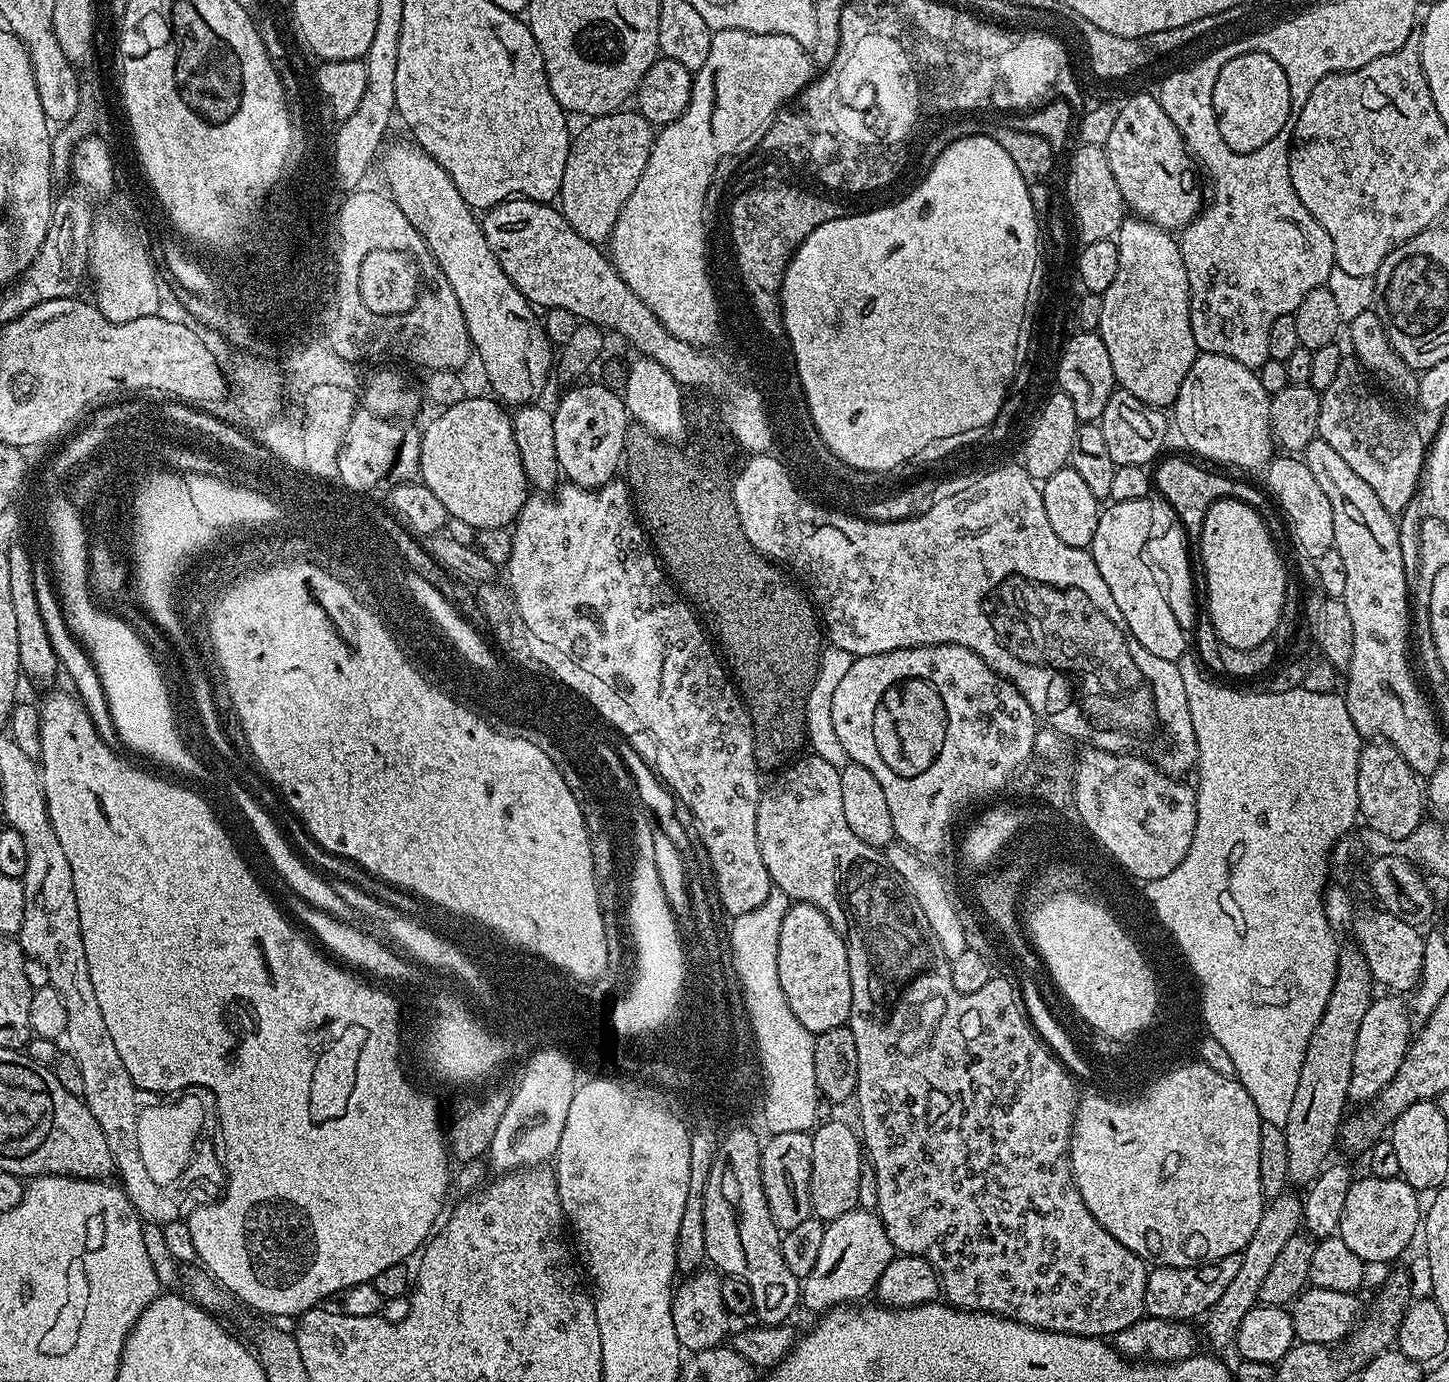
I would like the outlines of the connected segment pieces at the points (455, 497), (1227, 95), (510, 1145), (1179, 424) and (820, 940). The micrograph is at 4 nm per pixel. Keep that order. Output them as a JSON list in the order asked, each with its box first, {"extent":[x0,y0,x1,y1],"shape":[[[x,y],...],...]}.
[{"extent":[419,396,530,530],"shape":[[[471,396],[437,411],[437,416],[428,425],[423,425],[419,479],[430,490],[434,490],[442,506],[446,506],[449,517],[462,518],[462,522],[470,522],[470,526],[477,530],[486,527],[508,528],[530,495],[530,485],[522,470],[522,458],[514,442],[512,417],[503,403],[492,398],[487,400],[484,396]]]},{"extent":[1211,51,1294,153],"shape":[[[1252,51],[1222,66],[1211,95],[1218,132],[1235,153],[1253,153],[1285,131],[1294,114],[1289,76],[1265,52]]]},{"extent":[486,1046,578,1173],"shape":[[[556,1046],[542,1047],[527,1057],[528,1065],[512,1092],[512,1101],[494,1130],[494,1138],[486,1153],[497,1173],[515,1172],[529,1166],[540,1166],[551,1161],[558,1150],[562,1130],[566,1130],[566,1114],[578,1087],[578,1070],[570,1070],[574,1063],[567,1051]]]},{"extent":[1174,352,1273,469],"shape":[[[1200,352],[1194,366],[1186,370],[1186,378],[1182,378],[1174,411],[1175,431],[1180,431],[1185,446],[1197,452],[1192,454],[1201,461],[1216,466],[1233,464],[1236,468],[1263,469],[1273,459],[1270,397],[1262,390],[1259,375],[1242,366],[1242,362],[1234,362],[1234,358]]]},{"extent":[778,903,852,1034],"shape":[[[793,903],[786,918],[782,918],[782,934],[778,934],[778,982],[782,986],[782,994],[786,994],[786,1002],[790,1002],[790,1010],[794,1010],[794,1018],[798,1018],[806,1030],[815,1034],[847,1025],[852,1001],[848,951],[841,929],[835,928],[826,914],[812,904]]]}]

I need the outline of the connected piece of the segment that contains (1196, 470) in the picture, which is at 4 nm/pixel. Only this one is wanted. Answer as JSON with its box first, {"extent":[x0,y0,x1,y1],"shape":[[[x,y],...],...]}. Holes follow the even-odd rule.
{"extent":[1154,456,1260,541],"shape":[[[1166,456],[1155,465],[1157,468],[1156,472],[1154,468],[1154,488],[1157,493],[1160,491],[1164,495],[1165,502],[1172,507],[1172,512],[1176,515],[1173,517],[1183,526],[1189,541],[1199,541],[1202,526],[1206,522],[1206,514],[1210,506],[1214,506],[1214,502],[1219,500],[1256,502],[1260,496],[1259,490],[1254,485],[1247,484],[1244,480],[1231,480],[1230,477],[1220,473],[1223,471],[1213,470],[1195,459],[1192,461],[1183,460],[1180,456]],[[1211,470],[1216,472],[1211,472]]]}

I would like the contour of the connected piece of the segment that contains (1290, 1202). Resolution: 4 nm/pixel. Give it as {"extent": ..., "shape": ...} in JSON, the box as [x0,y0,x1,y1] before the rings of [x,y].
{"extent":[1203,1190,1302,1348],"shape":[[[1286,1190],[1265,1207],[1262,1218],[1258,1218],[1258,1230],[1254,1230],[1254,1238],[1250,1238],[1244,1251],[1239,1253],[1240,1265],[1234,1282],[1226,1286],[1222,1298],[1218,1298],[1218,1302],[1206,1313],[1206,1319],[1203,1321],[1204,1332],[1214,1347],[1224,1348],[1227,1344],[1229,1347],[1235,1341],[1242,1318],[1246,1318],[1246,1314],[1250,1314],[1250,1310],[1258,1303],[1258,1286],[1262,1286],[1266,1274],[1270,1274],[1274,1258],[1282,1254],[1282,1246],[1286,1246],[1286,1242],[1290,1242],[1290,1238],[1297,1235],[1301,1228],[1302,1200],[1299,1195],[1291,1196],[1291,1191]]]}

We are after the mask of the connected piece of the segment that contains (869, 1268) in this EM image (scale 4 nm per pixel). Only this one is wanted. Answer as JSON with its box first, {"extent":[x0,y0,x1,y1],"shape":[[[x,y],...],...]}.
{"extent":[802,1206,893,1314],"shape":[[[857,1206],[842,1214],[842,1218],[827,1221],[814,1270],[810,1270],[802,1288],[803,1307],[808,1307],[815,1314],[823,1314],[871,1297],[882,1270],[890,1266],[893,1255],[890,1234],[875,1211]]]}

